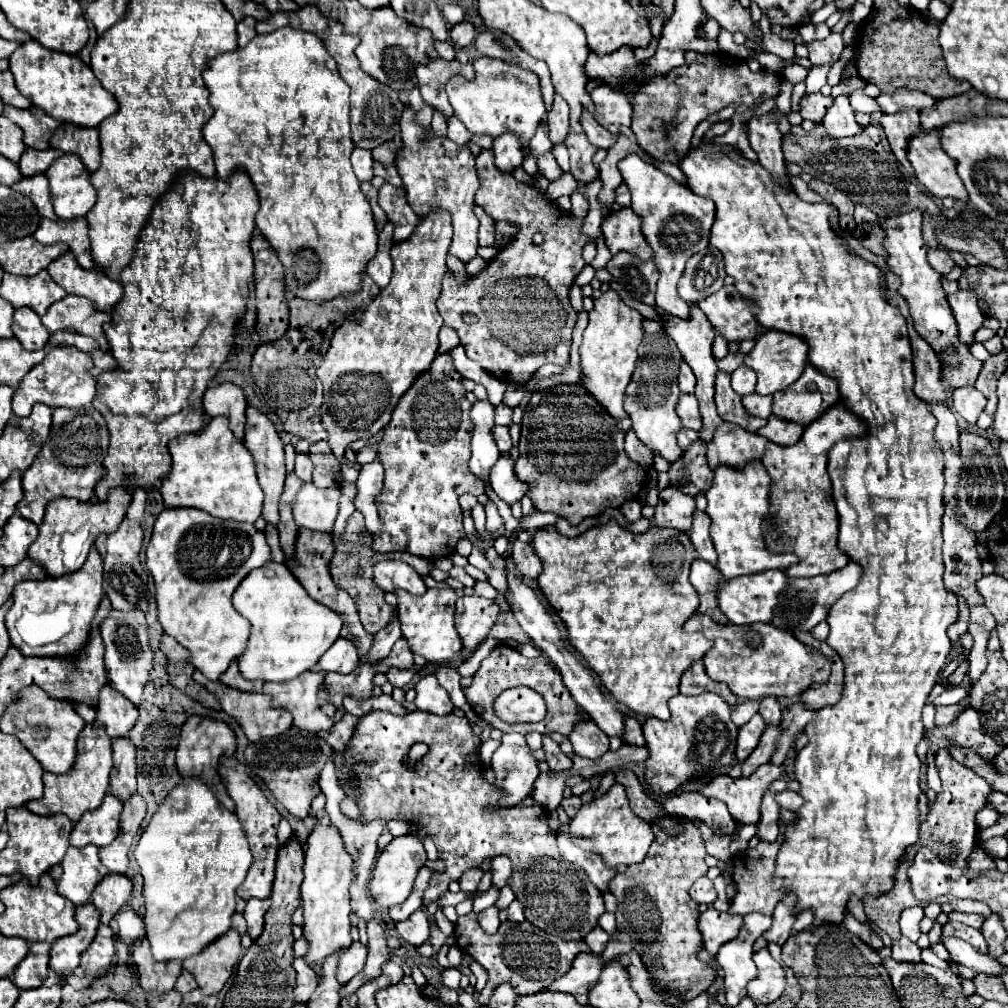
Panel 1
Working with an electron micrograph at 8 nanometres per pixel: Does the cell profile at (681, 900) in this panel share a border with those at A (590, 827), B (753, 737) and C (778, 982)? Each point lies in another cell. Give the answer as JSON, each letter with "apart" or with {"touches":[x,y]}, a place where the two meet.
{"A":{"touches":[648,848]},"B":"apart","C":"apart"}

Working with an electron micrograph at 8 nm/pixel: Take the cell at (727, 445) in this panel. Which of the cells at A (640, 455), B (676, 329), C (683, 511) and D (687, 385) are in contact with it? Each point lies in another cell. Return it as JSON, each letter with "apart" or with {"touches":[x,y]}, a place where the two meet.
{"A":"apart","B":{"touches":[715,431]},"C":"apart","D":"apart"}

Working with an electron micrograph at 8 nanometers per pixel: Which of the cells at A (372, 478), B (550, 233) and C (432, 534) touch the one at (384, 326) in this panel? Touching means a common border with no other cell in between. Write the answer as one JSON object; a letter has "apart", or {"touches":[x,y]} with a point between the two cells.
{"A":"apart","B":{"touches":[439,296]},"C":{"touches":[408,389]}}

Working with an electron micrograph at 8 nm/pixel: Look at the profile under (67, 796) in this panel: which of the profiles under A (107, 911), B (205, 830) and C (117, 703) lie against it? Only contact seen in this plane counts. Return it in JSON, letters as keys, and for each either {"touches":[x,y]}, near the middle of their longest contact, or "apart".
{"A":"apart","B":"apart","C":{"touches":[101,729]}}

